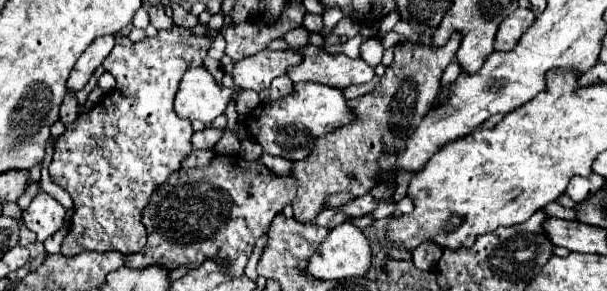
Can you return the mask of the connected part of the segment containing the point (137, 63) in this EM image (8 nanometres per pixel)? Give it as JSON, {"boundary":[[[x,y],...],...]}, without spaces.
{"boundary":[[[183,27],[159,31],[157,37],[145,37],[141,43],[133,43],[119,35],[115,37],[115,47],[103,61],[103,67],[115,75],[117,87],[103,95],[91,111],[81,113],[75,123],[67,125],[67,131],[57,139],[55,155],[49,165],[51,179],[67,189],[75,203],[71,229],[61,245],[61,253],[65,257],[73,257],[83,251],[121,251],[129,255],[145,247],[147,233],[141,223],[141,211],[149,203],[155,187],[165,183],[173,171],[179,171],[181,161],[193,151],[191,121],[181,119],[173,111],[173,99],[183,73],[191,67],[203,67],[203,59],[207,57],[211,45],[213,37],[193,35]]]}

